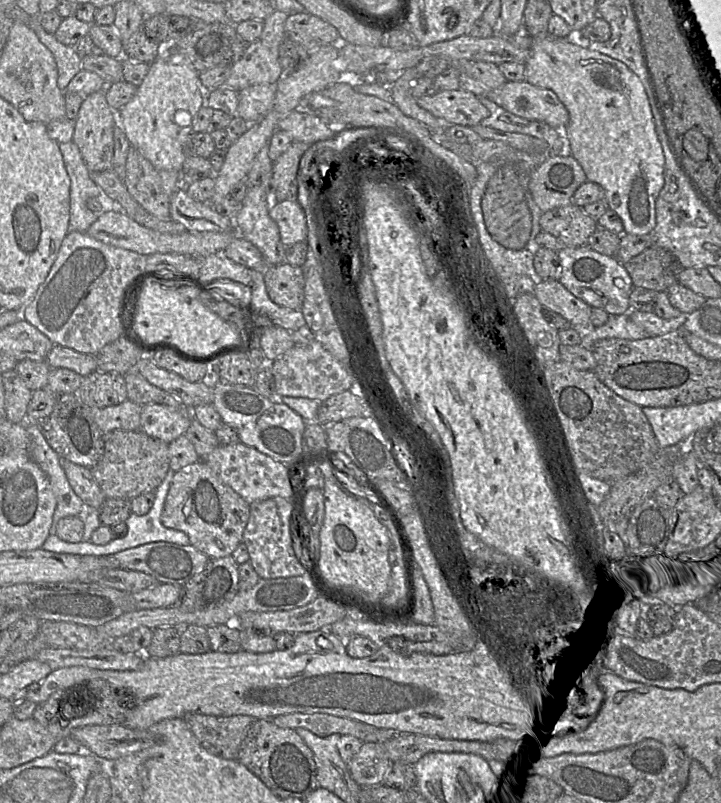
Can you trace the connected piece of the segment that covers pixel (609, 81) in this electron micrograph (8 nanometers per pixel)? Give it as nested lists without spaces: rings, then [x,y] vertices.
[[[576,35],[533,36],[529,51],[525,81],[552,90],[569,112],[569,122],[562,130],[567,152],[582,166],[587,180],[604,189],[607,207],[622,220],[624,233],[651,233],[656,226],[656,200],[664,186],[665,156],[656,134],[649,99],[639,77],[623,62],[581,46]]]

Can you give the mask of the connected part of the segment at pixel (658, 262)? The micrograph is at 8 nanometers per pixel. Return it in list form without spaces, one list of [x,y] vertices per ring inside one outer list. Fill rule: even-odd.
[[[654,245],[630,259],[624,267],[634,287],[656,293],[667,292],[685,269],[672,252]]]

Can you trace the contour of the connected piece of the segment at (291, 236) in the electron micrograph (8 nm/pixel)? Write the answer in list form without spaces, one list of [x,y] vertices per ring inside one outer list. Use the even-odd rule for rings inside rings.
[[[297,201],[272,202],[269,216],[277,224],[280,241],[285,247],[306,241],[306,217]]]

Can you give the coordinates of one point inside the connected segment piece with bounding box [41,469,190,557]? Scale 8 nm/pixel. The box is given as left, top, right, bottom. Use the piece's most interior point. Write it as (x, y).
(147, 528)

